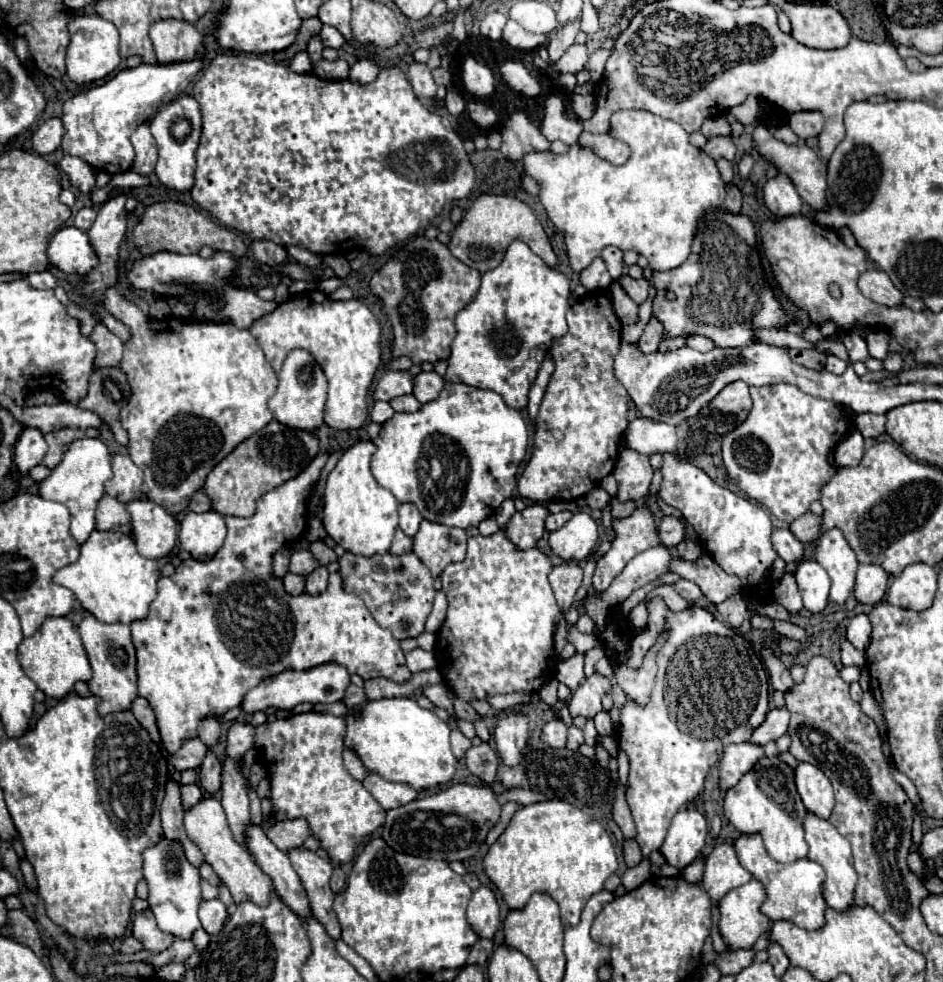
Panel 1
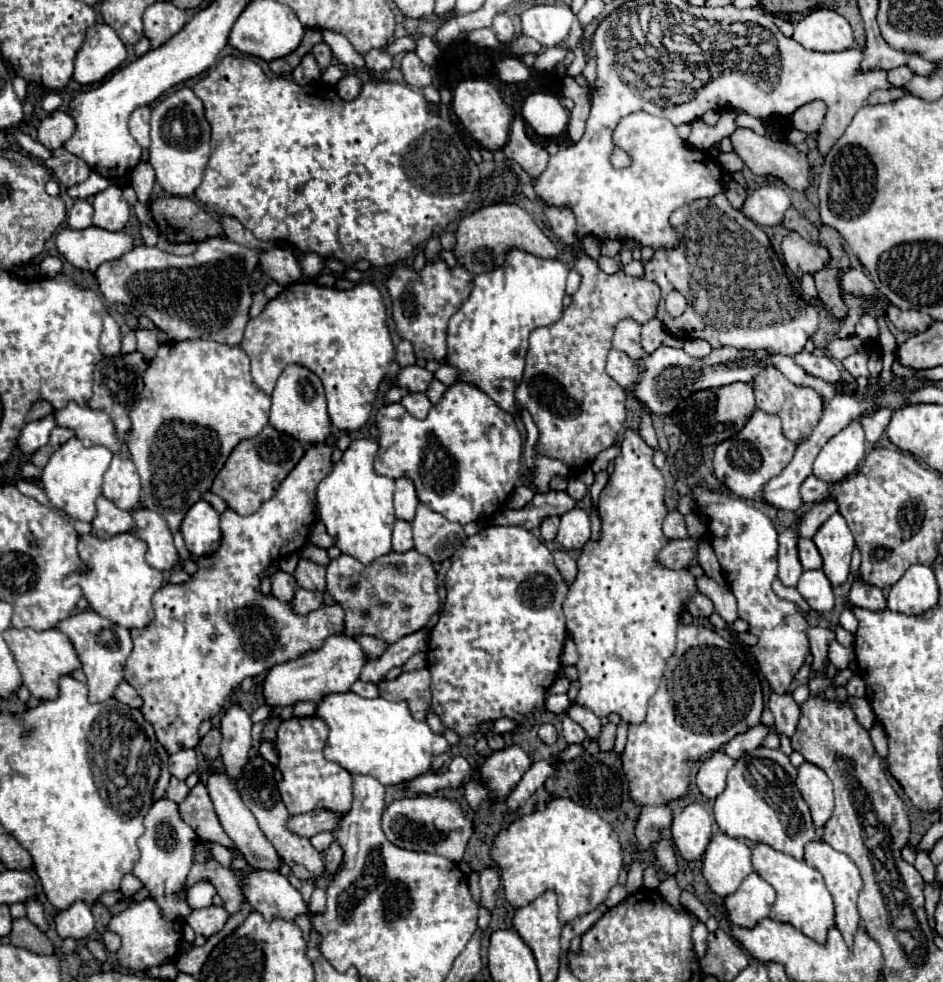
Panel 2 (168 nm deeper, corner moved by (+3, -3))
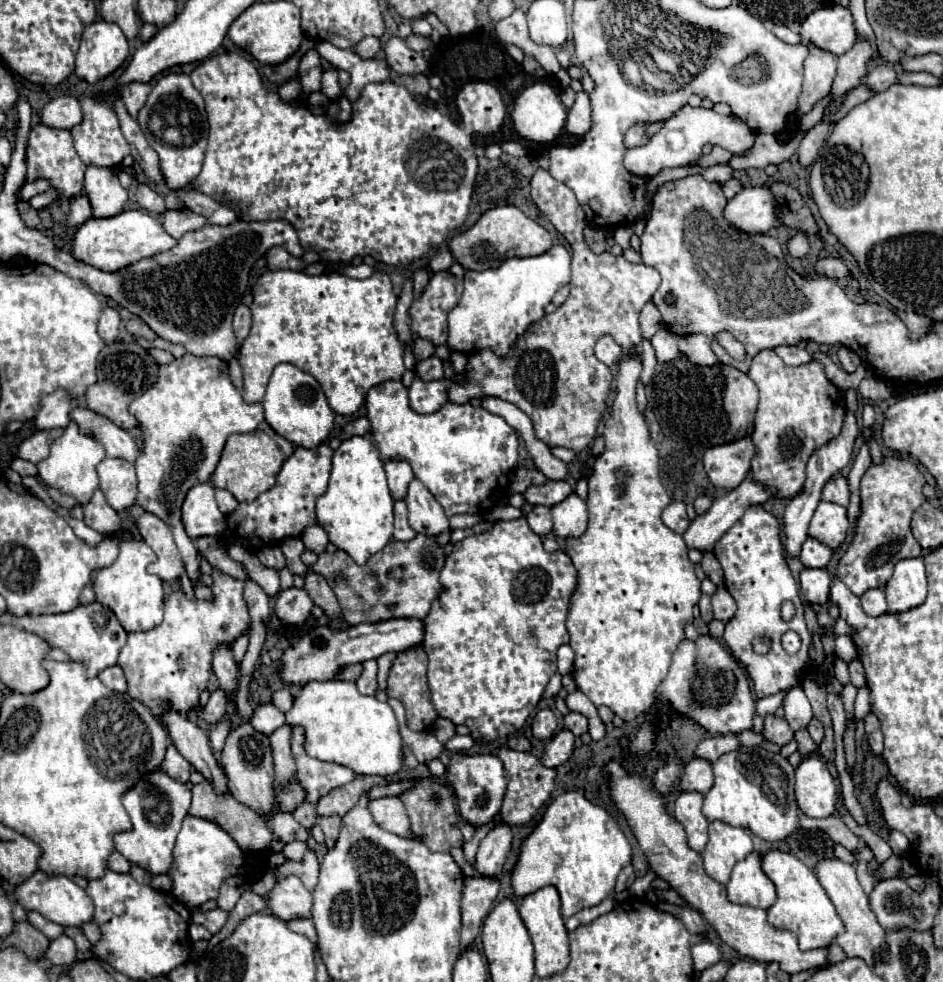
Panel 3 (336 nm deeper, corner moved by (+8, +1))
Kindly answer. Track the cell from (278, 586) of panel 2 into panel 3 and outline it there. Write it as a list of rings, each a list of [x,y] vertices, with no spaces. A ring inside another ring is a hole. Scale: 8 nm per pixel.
[[[231,546],[227,552],[233,560],[241,562],[253,582],[257,582],[267,596],[277,596],[281,586],[279,586],[279,572],[273,568],[267,568],[259,562],[257,554],[251,550],[245,550],[241,546]]]

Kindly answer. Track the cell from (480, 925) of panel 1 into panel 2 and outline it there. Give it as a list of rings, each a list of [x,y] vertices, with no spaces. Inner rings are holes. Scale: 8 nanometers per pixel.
[[[486,866],[486,868],[480,872],[480,888],[482,888],[480,906],[486,906],[488,910],[492,910],[494,904],[496,904],[498,888],[500,888],[500,878],[498,878],[496,868]]]

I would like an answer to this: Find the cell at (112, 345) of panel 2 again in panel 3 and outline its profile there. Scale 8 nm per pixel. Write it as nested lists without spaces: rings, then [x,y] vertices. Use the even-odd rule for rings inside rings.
[[[105,308],[101,318],[99,318],[99,336],[105,340],[105,344],[113,344],[119,336],[119,324],[121,324],[121,318],[119,318],[119,312],[115,308]]]

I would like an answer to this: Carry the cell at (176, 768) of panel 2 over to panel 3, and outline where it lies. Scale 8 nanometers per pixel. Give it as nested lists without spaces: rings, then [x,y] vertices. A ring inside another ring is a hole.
[[[173,744],[167,748],[167,756],[161,764],[161,770],[171,776],[173,780],[177,782],[187,782],[189,780],[189,774],[191,774],[191,764],[177,752],[177,748],[173,748]]]

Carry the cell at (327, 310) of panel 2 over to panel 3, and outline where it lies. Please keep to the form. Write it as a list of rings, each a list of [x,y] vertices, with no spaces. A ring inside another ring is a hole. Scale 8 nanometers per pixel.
[[[293,270],[265,272],[253,286],[253,324],[241,346],[239,362],[243,368],[243,398],[247,402],[261,402],[273,368],[281,362],[289,362],[303,372],[309,372],[321,384],[333,412],[341,416],[355,414],[363,406],[371,388],[387,380],[401,380],[405,372],[403,344],[393,330],[395,304],[397,296],[393,294],[391,280],[385,272],[375,272],[365,280],[353,280],[335,272],[321,276]]]

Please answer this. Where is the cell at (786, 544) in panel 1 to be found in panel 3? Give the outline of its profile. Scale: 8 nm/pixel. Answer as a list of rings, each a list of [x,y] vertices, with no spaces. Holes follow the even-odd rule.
[[[807,538],[805,544],[803,544],[803,548],[801,548],[799,560],[805,566],[809,566],[809,568],[825,568],[829,564],[831,556],[833,554],[831,554],[831,550],[825,544],[821,544],[815,538]]]

